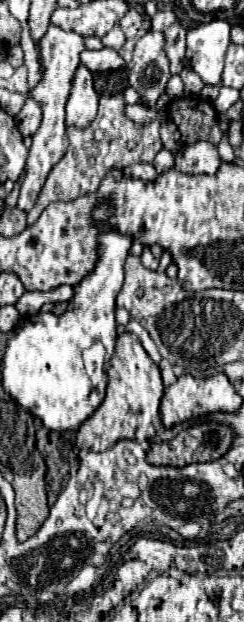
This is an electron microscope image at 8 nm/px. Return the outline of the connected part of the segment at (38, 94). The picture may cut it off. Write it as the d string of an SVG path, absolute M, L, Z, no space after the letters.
M55 24L49 26L45 38L39 44L39 52L41 52L41 60L43 60L43 80L35 86L31 94L43 108L43 122L41 122L41 128L37 130L37 134L33 136L25 176L21 182L21 194L17 200L17 208L25 210L25 212L29 212L35 206L35 200L41 192L41 186L45 184L49 170L59 162L59 158L67 150L69 142L67 142L67 134L65 134L65 102L69 96L71 78L75 74L75 68L79 66L79 54L83 50L85 50L83 36L77 36L77 32L65 32L65 30L57 28Z

